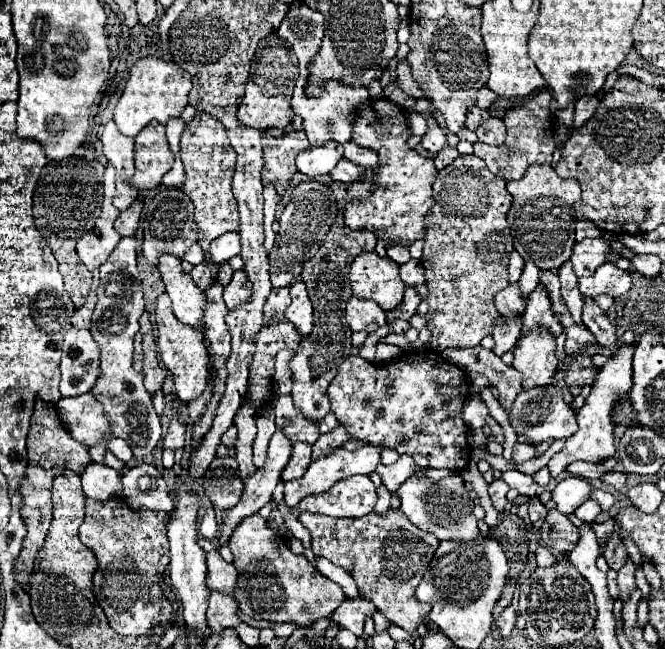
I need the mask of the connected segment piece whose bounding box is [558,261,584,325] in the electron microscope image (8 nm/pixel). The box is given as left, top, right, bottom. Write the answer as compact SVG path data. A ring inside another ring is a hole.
M566 261L560 271L558 271L558 277L560 277L560 283L562 283L562 297L572 313L572 317L576 319L576 323L582 325L582 295L578 291L578 277L574 273L574 267L570 261Z

